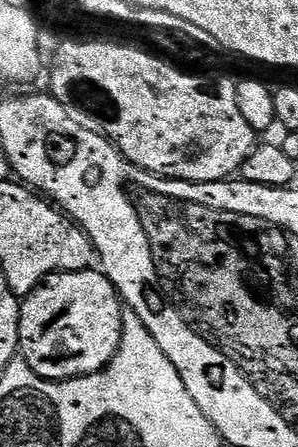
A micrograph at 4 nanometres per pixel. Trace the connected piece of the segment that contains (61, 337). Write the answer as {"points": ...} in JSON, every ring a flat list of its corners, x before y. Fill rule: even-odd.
{"points":[[102,271,55,272,19,305,18,355,46,380,72,380,106,368,123,341,125,305]]}

